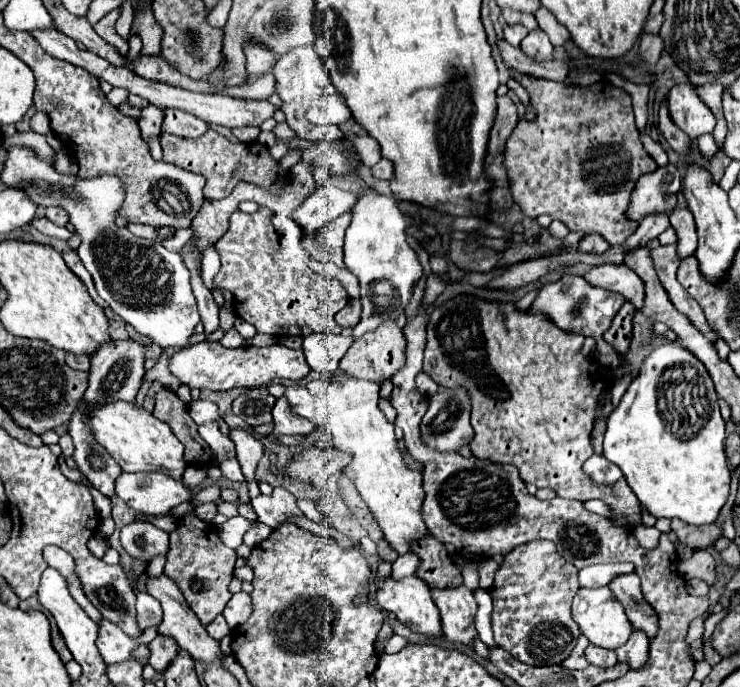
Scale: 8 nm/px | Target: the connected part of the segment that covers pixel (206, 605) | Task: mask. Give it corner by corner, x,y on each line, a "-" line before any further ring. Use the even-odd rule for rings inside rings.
192,512
186,514
178,522
178,528
170,534
170,548
166,558
168,560
164,566
164,574
178,584
180,592
184,594
188,606
198,616
202,626
208,626
218,614
222,614
228,600
232,598
228,584
232,580
234,562
238,558
236,552
220,540
214,524
200,520

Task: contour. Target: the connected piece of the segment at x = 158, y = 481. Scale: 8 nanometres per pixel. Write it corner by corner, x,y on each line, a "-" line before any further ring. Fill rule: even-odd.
122,472
116,494
140,514
164,514
190,498
188,488
162,472

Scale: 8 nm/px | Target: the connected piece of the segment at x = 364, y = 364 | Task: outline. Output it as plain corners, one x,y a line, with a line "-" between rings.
384,322
384,326
378,326
378,330
360,336
352,344
352,348
340,360
340,368
348,376
362,376
364,380
382,384
384,380
390,380
398,370
404,368
404,362
406,362
404,346
406,346
406,342
402,336
402,328
398,328
396,322

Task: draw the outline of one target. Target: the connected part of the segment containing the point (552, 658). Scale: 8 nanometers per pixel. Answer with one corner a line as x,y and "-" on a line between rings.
534,540
514,548
506,560
500,564
500,570
494,578
492,588
488,590
494,600
494,614
492,614
492,630
494,642
508,650
514,658
530,666
548,666
560,664
576,646
580,636
578,624
570,616
572,598
578,590
578,568
558,552
556,544
550,540

